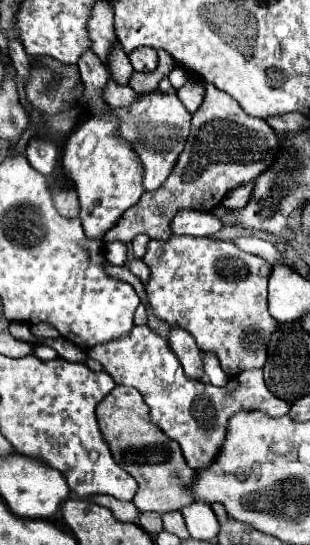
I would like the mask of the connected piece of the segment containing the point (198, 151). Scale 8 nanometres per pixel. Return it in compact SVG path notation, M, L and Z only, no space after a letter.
M204 82L206 94L200 108L192 114L192 132L188 136L186 148L178 158L168 182L154 190L152 194L142 194L136 206L126 210L118 226L110 228L104 234L106 242L132 242L136 234L148 234L156 240L168 240L172 236L170 222L180 210L200 210L212 212L220 206L230 190L240 184L254 182L264 170L268 170L278 152L280 136L258 118L244 114L240 104L230 98L226 92L220 92L214 84Z

